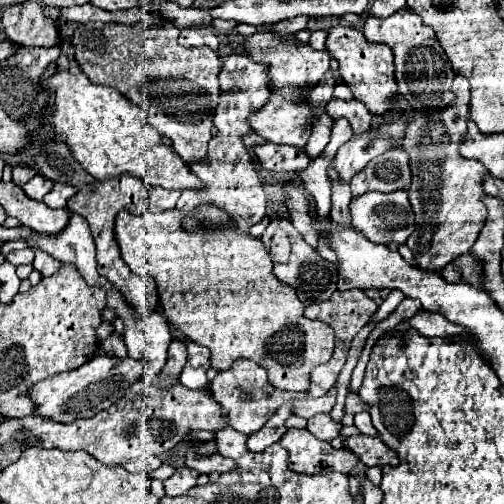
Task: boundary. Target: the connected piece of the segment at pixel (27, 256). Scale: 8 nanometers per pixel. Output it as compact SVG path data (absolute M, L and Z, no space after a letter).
M24 248L24 250L16 250L16 252L8 252L6 260L14 266L20 264L32 264L34 262L34 250L32 248Z

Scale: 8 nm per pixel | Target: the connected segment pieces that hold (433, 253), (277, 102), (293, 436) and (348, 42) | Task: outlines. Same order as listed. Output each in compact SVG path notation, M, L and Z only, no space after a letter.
M457 75L452 84L454 100L444 108L414 112L406 126L406 144L402 148L410 156L412 184L410 204L416 216L416 228L410 234L406 246L414 252L416 264L422 270L442 270L454 256L470 252L474 246L486 216L486 198L482 178L488 174L480 160L462 158L458 148L466 138L466 122L469 120L470 84Z
M270 96L260 116L250 118L250 126L262 138L294 144L298 148L304 148L310 138L310 122L312 110L308 104L282 100L278 96Z
M288 428L280 440L280 446L288 452L290 470L300 474L320 474L324 470L348 474L358 464L358 456L354 452L344 448L336 450L330 442L316 438L308 430Z
M338 20L330 30L326 38L326 50L338 60L340 66L340 76L352 90L354 98L364 102L366 108L372 114L384 114L388 112L388 100L398 92L396 88L396 78L394 78L394 62L392 62L392 52L386 44L374 44L368 42L366 36L358 28L352 28Z

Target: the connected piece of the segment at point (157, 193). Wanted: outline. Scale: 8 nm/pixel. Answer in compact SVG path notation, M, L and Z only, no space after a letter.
M150 188L150 212L162 212L176 206L180 198L178 190L166 190L166 188Z

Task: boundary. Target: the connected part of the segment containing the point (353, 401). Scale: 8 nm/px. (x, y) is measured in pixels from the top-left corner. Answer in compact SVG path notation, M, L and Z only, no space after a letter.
M350 394L350 396L346 398L346 406L344 406L344 410L346 410L348 414L358 414L358 412L368 410L368 408L366 408L366 404L362 402L362 398L360 398L360 396Z

